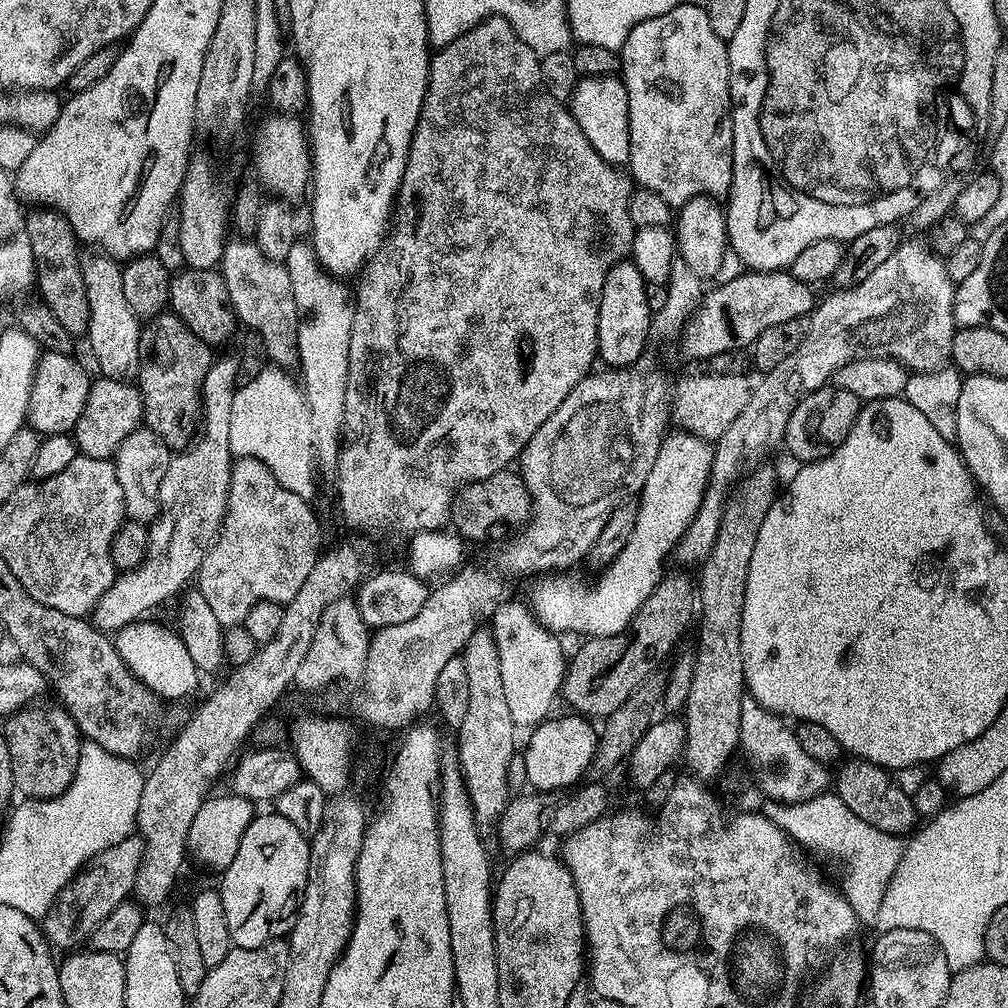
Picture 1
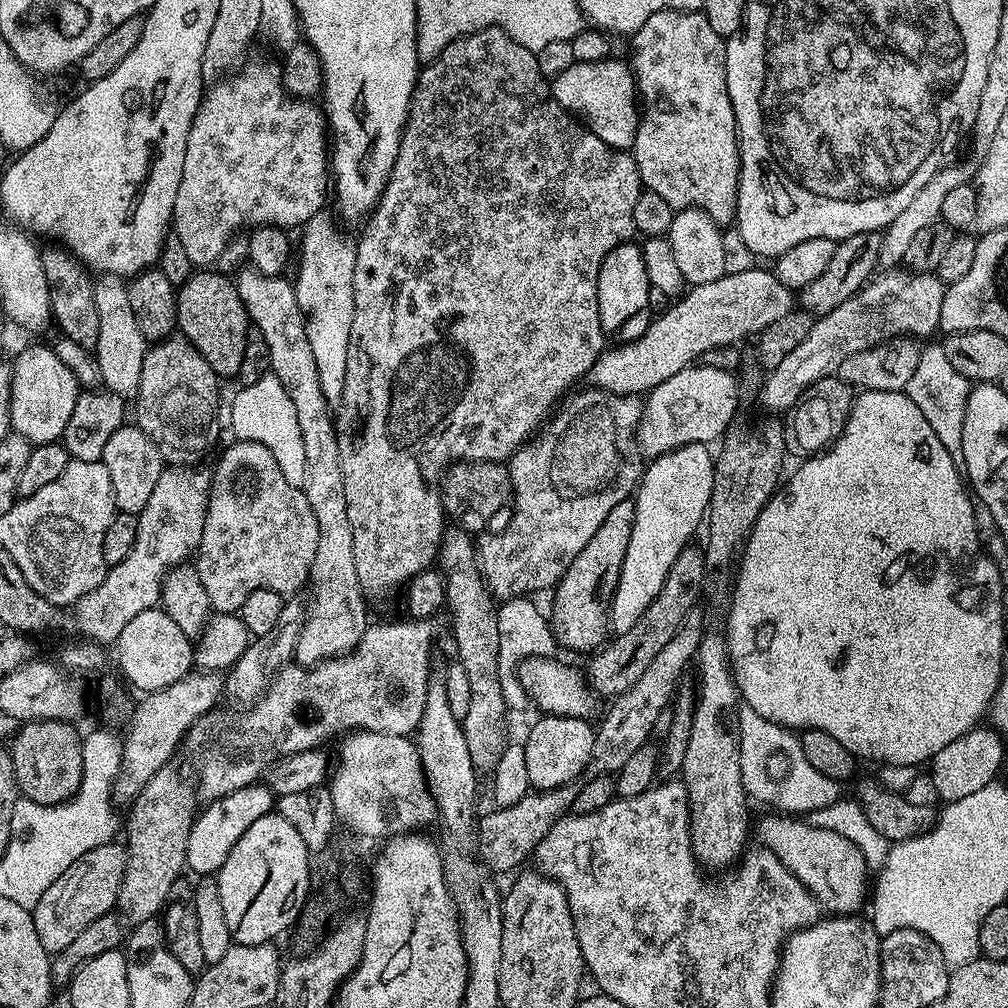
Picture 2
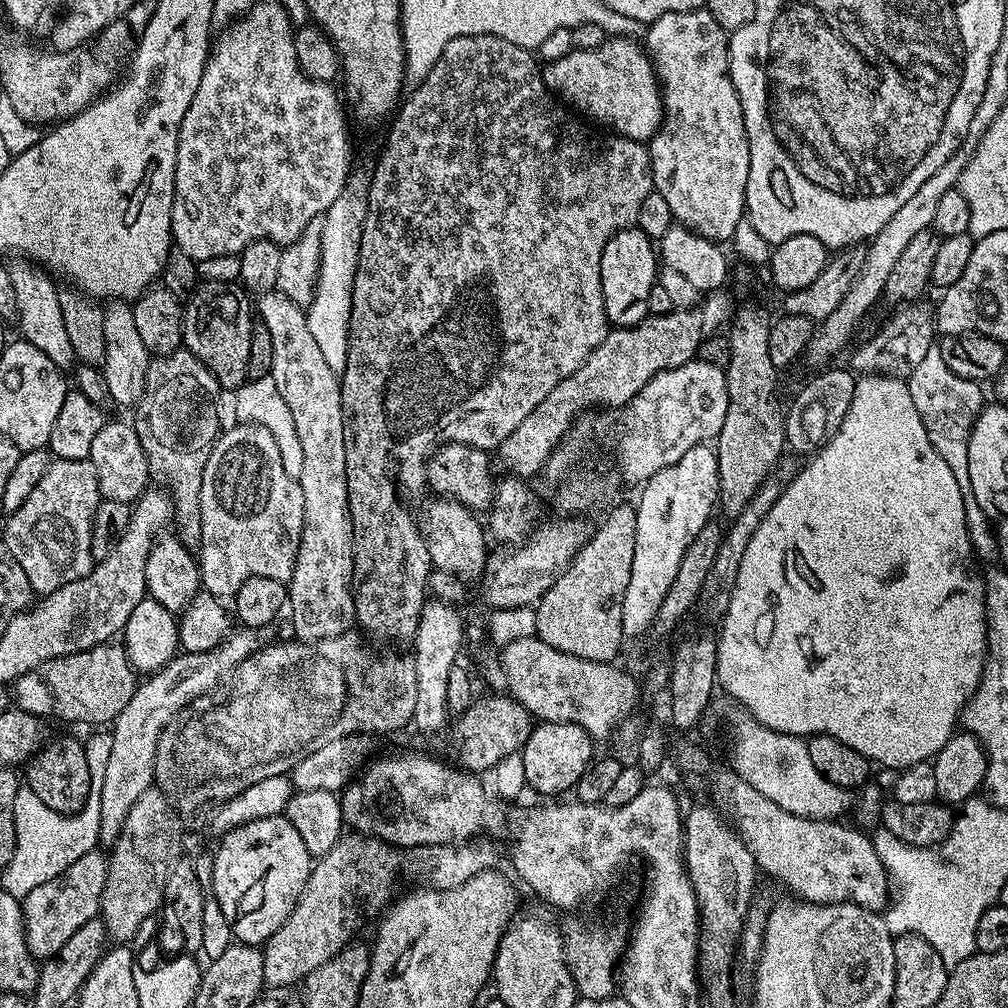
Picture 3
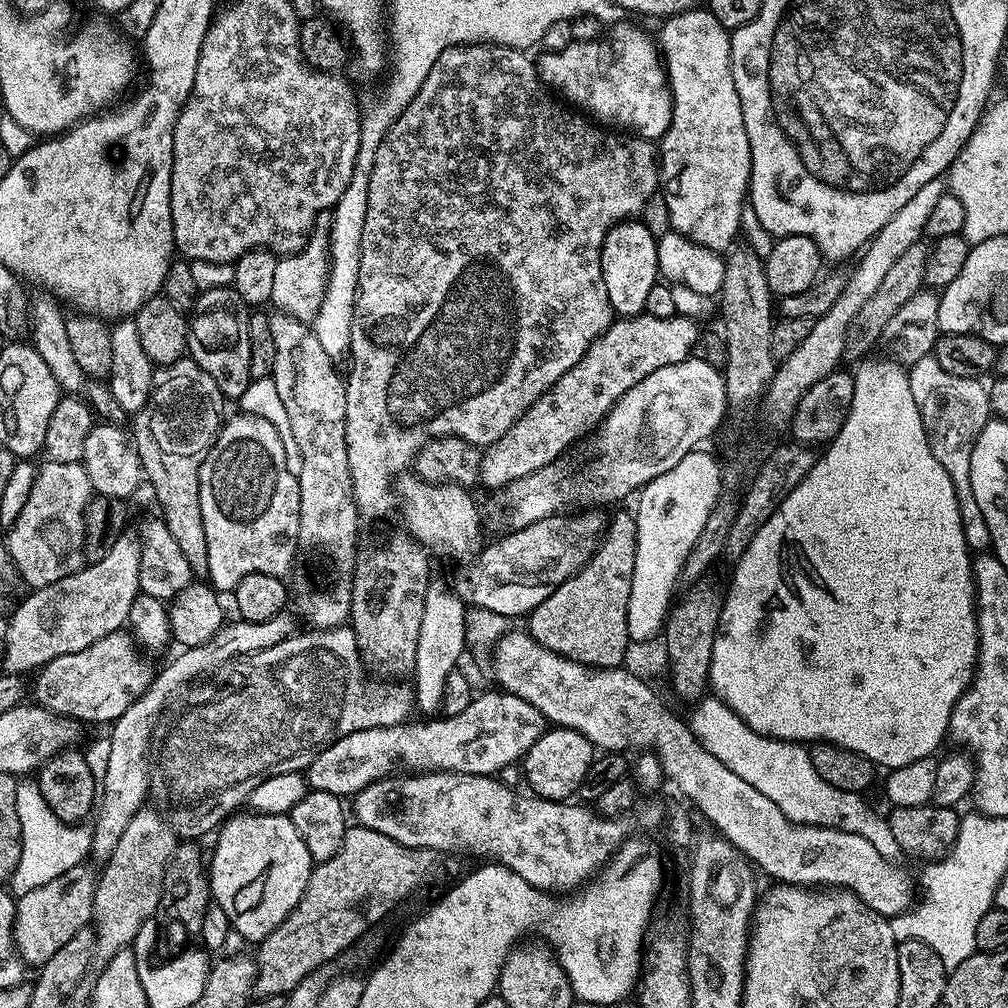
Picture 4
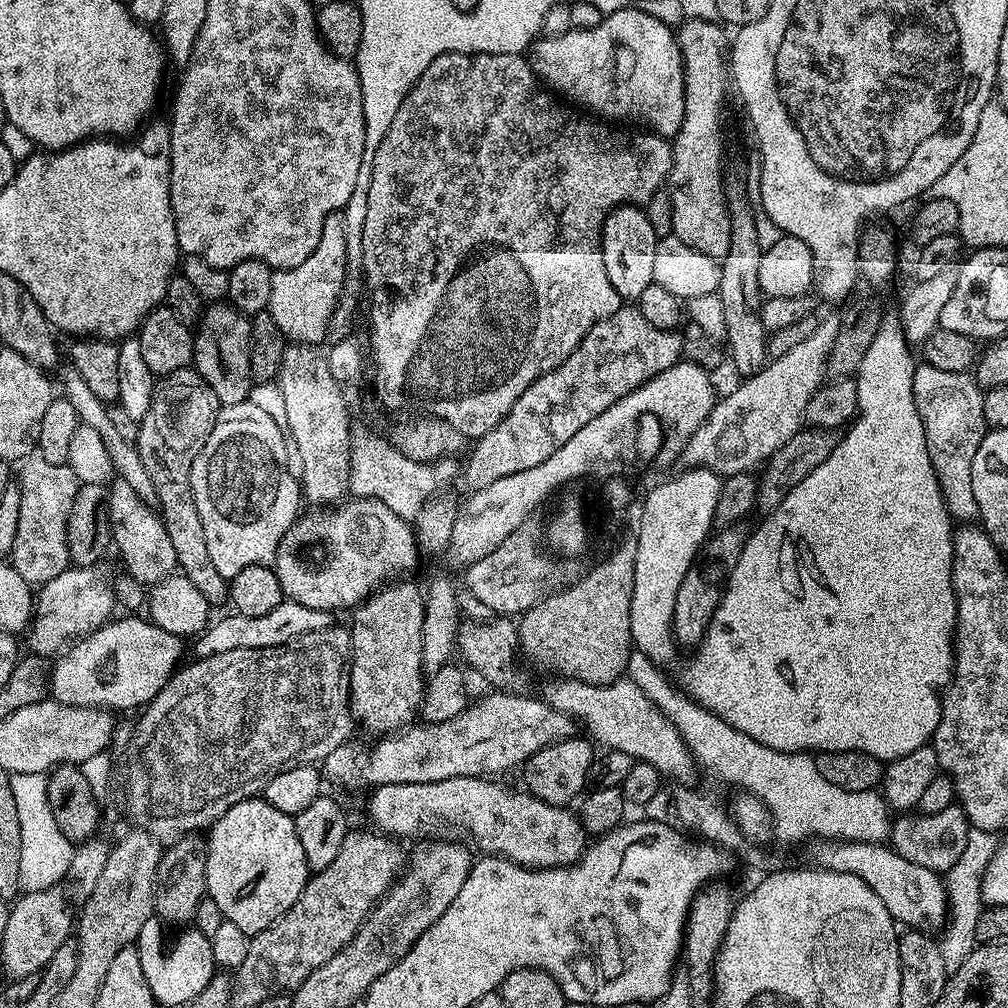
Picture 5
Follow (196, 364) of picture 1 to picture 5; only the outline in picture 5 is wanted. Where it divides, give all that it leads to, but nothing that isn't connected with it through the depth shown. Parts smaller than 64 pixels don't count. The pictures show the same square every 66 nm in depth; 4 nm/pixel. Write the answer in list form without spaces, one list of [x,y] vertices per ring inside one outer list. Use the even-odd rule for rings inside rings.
[[[195,367],[174,370],[157,379],[150,410],[146,410],[146,414],[139,420],[138,438],[134,441],[142,458],[142,466],[146,466],[150,482],[154,482],[156,504],[166,526],[166,534],[170,534],[170,543],[174,546],[176,567],[194,584],[210,606],[216,606],[223,600],[225,603],[229,599],[230,582],[218,574],[208,553],[202,518],[198,518],[198,506],[190,486],[190,470],[194,466],[194,458],[198,458],[204,448],[216,421],[216,413],[221,407],[214,390],[206,386]]]

